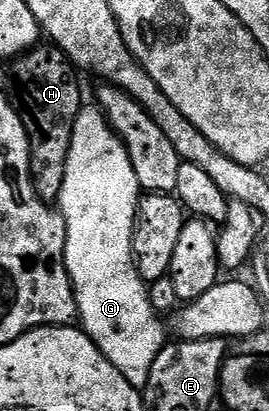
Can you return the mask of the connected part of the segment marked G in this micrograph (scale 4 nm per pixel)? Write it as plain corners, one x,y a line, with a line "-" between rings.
84,106
79,109
73,122
73,138
69,146
69,158
65,166
65,182
57,201
58,211
67,224
67,248
65,262
71,285
75,291
75,301
79,311
77,320
82,331
101,350
101,354
111,357
113,366
133,387
146,388
153,362
157,354
168,343
169,337
163,333
160,313
153,310
147,293
148,285
139,276
135,268
135,216
139,212
141,189
133,162
127,153
127,147
115,133
110,121
98,106

